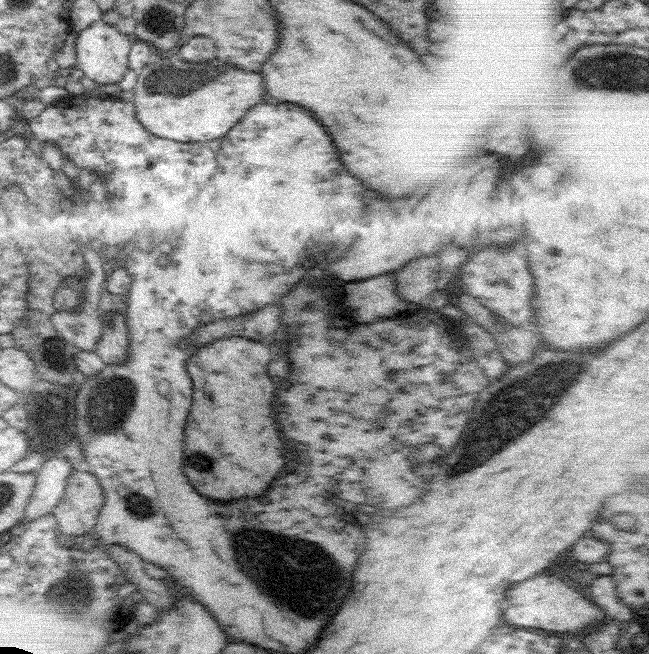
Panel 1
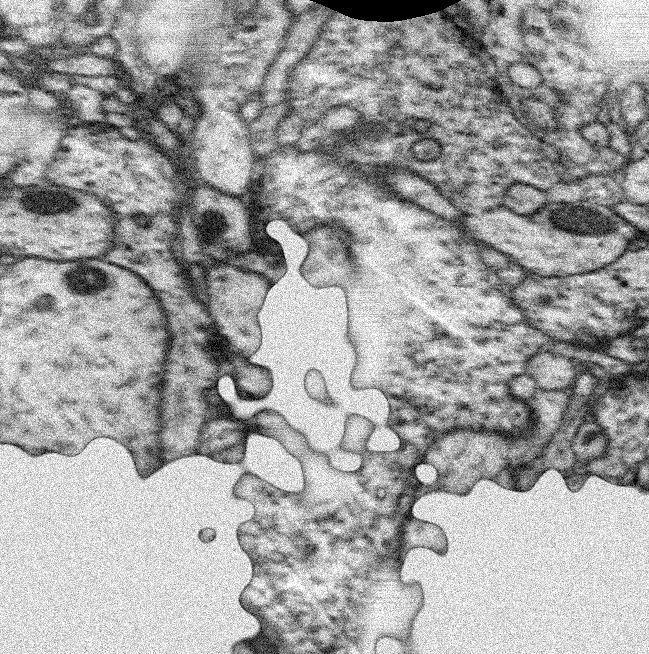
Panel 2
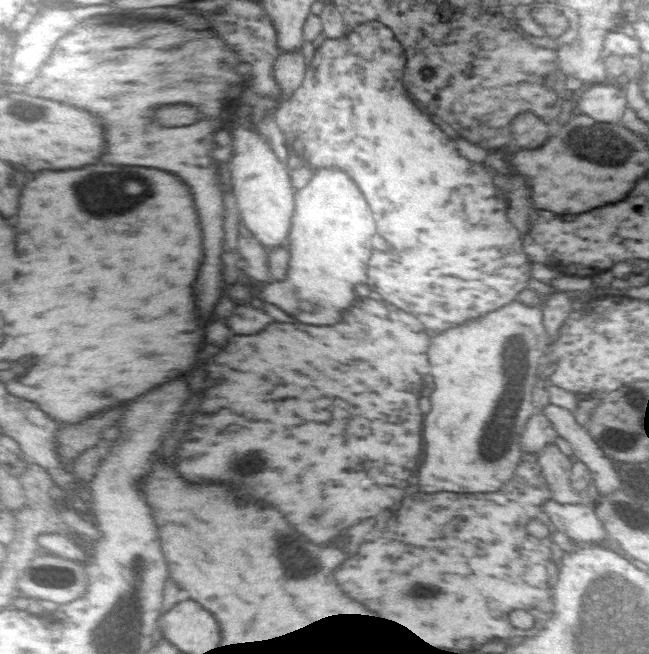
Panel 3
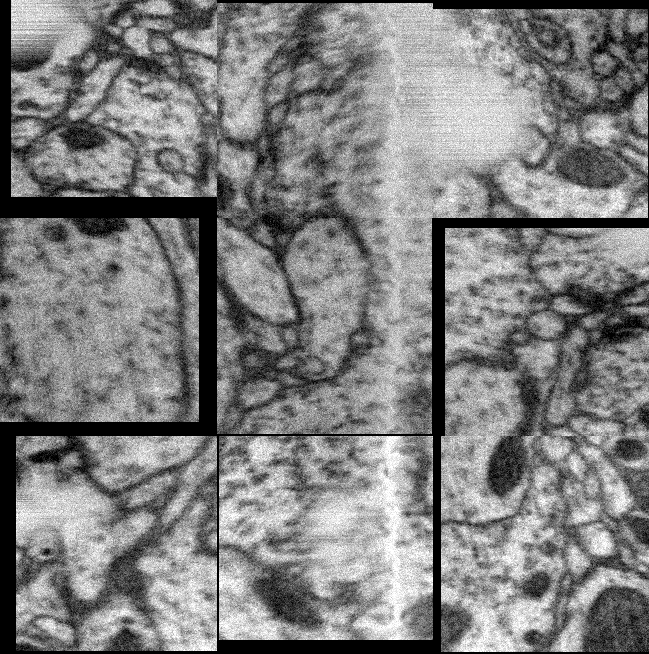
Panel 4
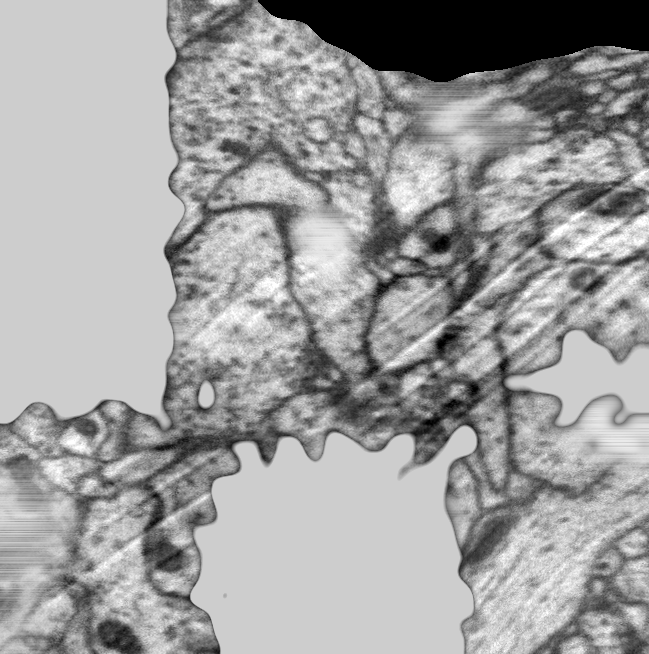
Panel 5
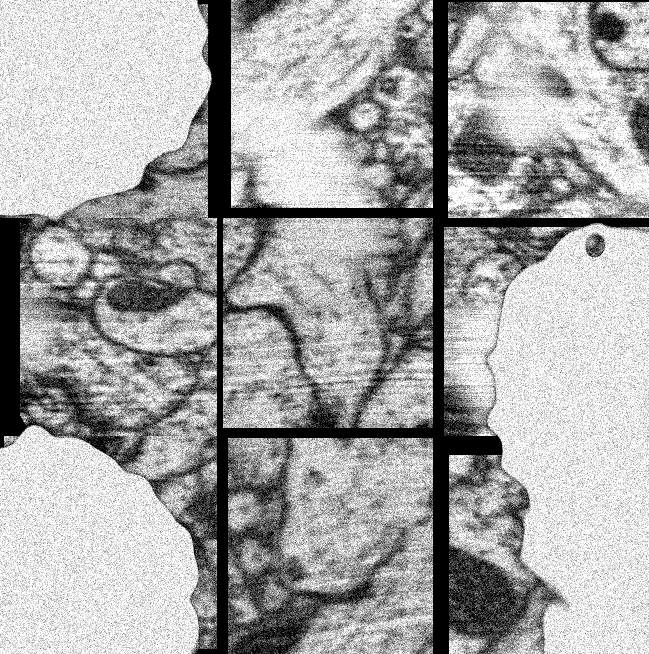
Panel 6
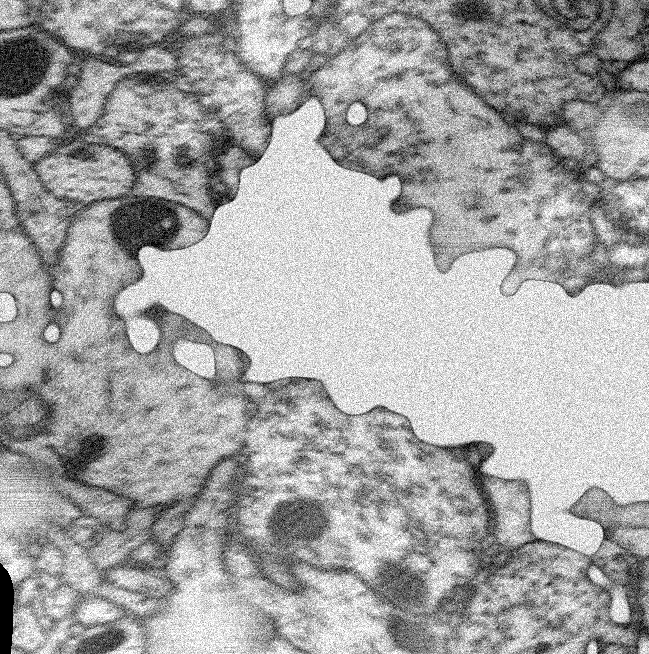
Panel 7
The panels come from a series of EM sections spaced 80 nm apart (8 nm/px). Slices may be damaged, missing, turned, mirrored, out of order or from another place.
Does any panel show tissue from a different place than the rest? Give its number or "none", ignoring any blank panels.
none

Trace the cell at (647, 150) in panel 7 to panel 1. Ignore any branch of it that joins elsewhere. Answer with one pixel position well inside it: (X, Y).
(179, 101)

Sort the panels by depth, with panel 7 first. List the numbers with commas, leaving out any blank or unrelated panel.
7, 3, 4, 2, 5, 6, 1

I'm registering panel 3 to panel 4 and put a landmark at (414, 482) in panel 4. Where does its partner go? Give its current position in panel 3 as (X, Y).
(407, 463)

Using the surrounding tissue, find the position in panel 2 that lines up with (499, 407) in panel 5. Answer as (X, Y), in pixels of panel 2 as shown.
(165, 409)

